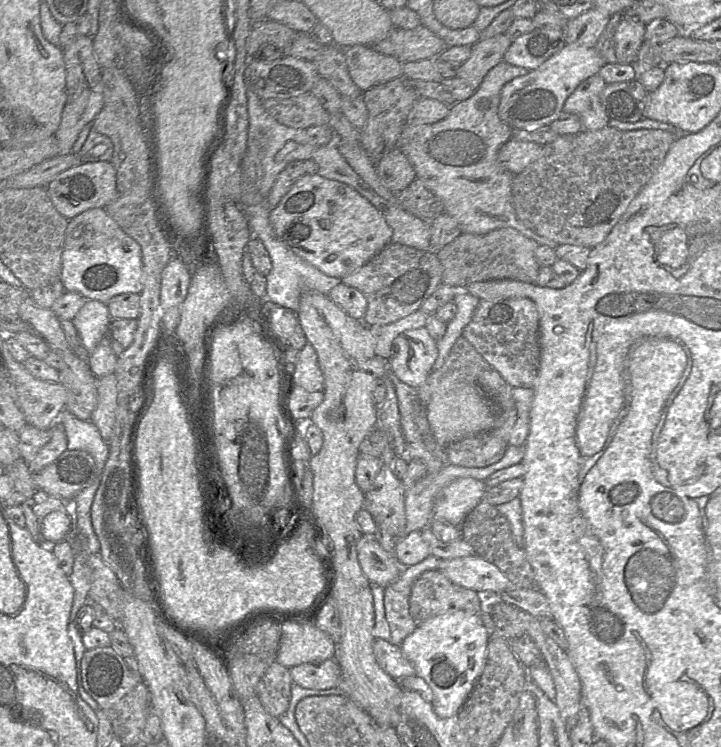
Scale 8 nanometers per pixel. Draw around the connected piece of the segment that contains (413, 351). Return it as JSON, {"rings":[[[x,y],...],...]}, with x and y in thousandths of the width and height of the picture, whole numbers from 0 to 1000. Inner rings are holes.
{"rings":[[[584,438],[564,442],[546,454],[537,485],[555,510],[580,519],[599,498],[606,474],[606,458],[591,438]]]}

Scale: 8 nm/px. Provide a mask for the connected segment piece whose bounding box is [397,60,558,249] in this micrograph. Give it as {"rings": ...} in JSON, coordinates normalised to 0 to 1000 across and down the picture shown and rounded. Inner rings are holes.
{"rings":[[[696,80],[674,99],[667,114],[652,131],[624,142],[623,153],[616,159],[601,166],[563,166],[552,186],[551,197],[570,217],[577,238],[612,268],[616,285],[632,295],[641,312],[670,315],[693,305],[713,305],[741,321],[746,329],[770,333],[774,325],[743,313],[716,290],[709,261],[714,234],[698,224],[691,214],[693,197],[710,185],[713,177],[691,154],[695,120],[702,111],[734,96],[730,91],[712,88]]]}

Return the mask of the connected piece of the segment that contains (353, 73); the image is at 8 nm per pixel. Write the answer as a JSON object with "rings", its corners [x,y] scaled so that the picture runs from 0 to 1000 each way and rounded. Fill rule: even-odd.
{"rings":[[[509,60],[476,64],[483,96],[502,123],[559,102],[559,86]]]}

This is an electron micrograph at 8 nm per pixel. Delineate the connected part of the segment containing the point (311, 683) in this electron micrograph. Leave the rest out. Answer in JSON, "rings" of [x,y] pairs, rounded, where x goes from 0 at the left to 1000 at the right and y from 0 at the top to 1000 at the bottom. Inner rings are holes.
{"rings":[[[465,882],[411,890],[401,896],[401,901],[406,916],[433,924],[467,920],[473,910],[473,894]]]}

